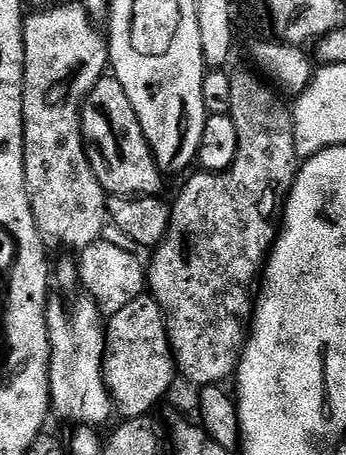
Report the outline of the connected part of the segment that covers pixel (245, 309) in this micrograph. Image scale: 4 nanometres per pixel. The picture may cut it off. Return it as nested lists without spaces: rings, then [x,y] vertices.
[[[235,71],[230,80],[230,104],[232,105],[232,119],[234,128],[238,128],[238,156],[229,170],[223,170],[221,174],[209,174],[207,172],[196,172],[196,175],[185,184],[176,198],[176,203],[171,203],[170,224],[168,231],[159,246],[151,251],[152,263],[146,266],[147,289],[150,296],[160,306],[164,314],[164,327],[168,330],[168,339],[172,345],[172,357],[176,360],[176,368],[181,379],[193,382],[196,388],[201,386],[219,386],[227,383],[235,375],[236,365],[240,363],[240,353],[244,351],[246,335],[250,330],[250,319],[254,314],[254,291],[258,286],[258,279],[262,274],[262,267],[272,249],[272,243],[276,241],[278,233],[277,223],[272,223],[272,214],[279,215],[286,201],[286,196],[291,192],[292,185],[296,179],[298,159],[294,148],[294,132],[292,131],[292,111],[284,102],[267,86],[263,77],[255,78],[246,71]]]

